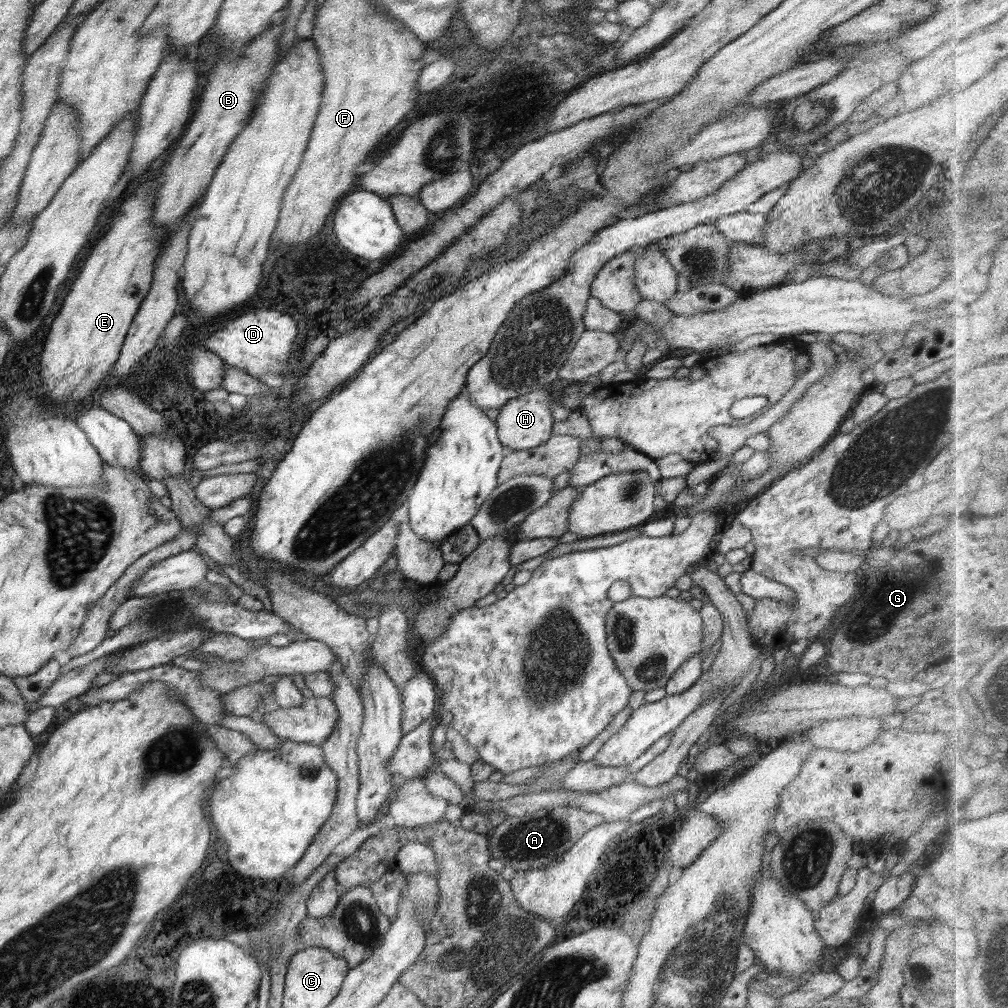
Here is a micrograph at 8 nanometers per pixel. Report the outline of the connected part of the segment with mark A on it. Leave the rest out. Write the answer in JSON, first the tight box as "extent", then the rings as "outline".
{"extent":[489,806,603,871],"outline":[[[556,806],[527,816],[507,816],[506,820],[489,834],[491,858],[497,858],[505,866],[511,866],[518,871],[533,868],[544,870],[556,859],[560,859],[584,834],[602,822],[603,817],[599,814],[577,806]]]}

